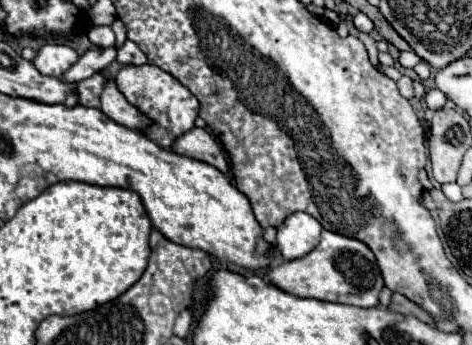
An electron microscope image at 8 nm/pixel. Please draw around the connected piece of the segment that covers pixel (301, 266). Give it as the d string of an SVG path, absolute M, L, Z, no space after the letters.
M330 230L322 232L320 244L306 256L268 268L268 282L298 298L316 298L322 302L352 304L360 308L378 306L378 294L384 288L372 250L356 238L346 238Z

